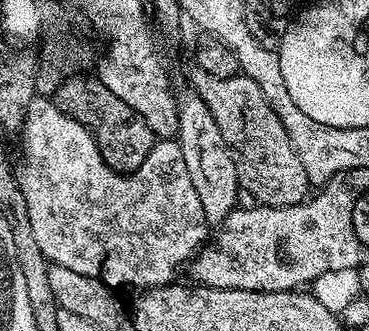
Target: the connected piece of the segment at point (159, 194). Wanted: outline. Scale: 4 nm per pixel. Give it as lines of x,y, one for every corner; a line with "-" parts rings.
51,98
29,102
21,138
23,165
18,165
17,179
25,196
34,237
41,254
51,264
69,266
69,270
100,280
112,290
159,288
172,283
178,277
175,275
179,267
183,263
184,267
208,239
205,210
201,210
201,198
197,198
197,186
189,178
189,166
185,166
185,154
181,154
178,139
160,139
136,172
114,172
101,158
95,135
62,112

